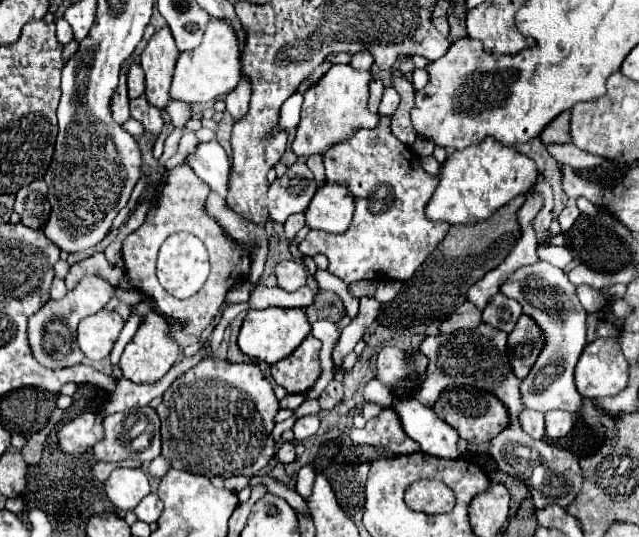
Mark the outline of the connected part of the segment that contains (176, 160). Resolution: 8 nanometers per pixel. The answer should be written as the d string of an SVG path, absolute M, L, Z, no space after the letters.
M183 132L183 136L181 136L181 142L179 142L179 148L177 148L177 154L173 156L173 158L169 158L167 160L167 166L177 166L177 164L181 164L189 154L191 154L191 150L197 146L199 142L197 142L197 136L195 132Z

